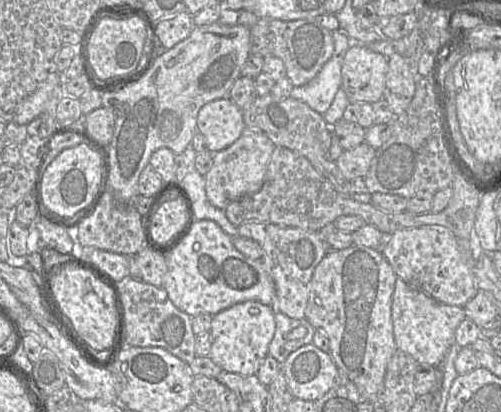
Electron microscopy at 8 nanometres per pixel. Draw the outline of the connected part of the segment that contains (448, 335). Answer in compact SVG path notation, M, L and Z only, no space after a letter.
M397 277L392 302L393 334L396 348L410 355L418 364L439 367L449 348L455 344L455 331L466 318L464 307L442 304Z

